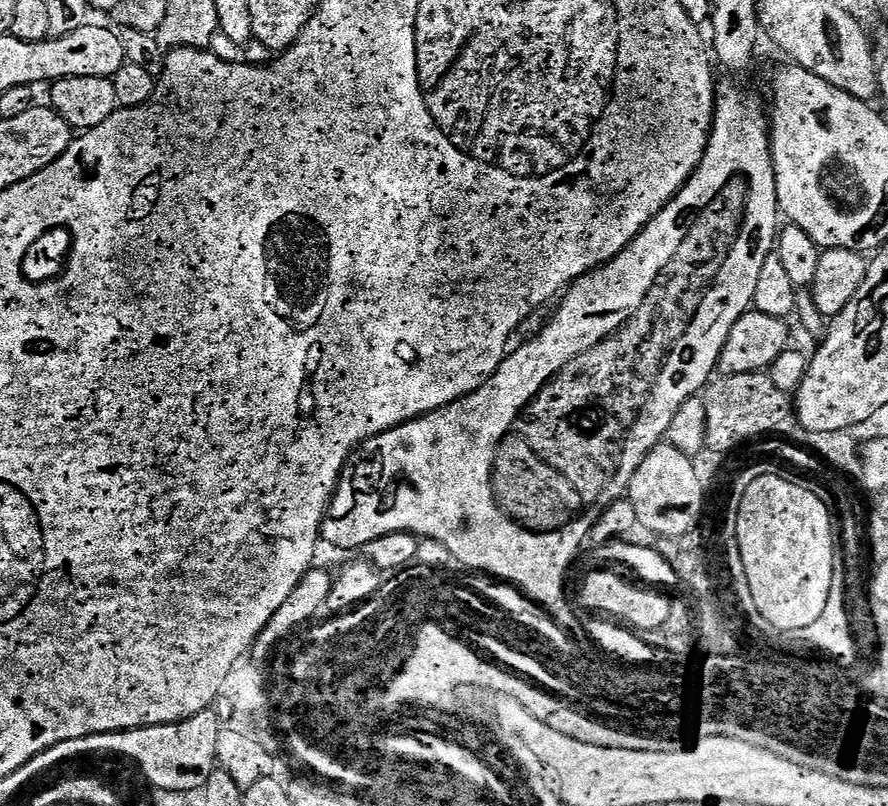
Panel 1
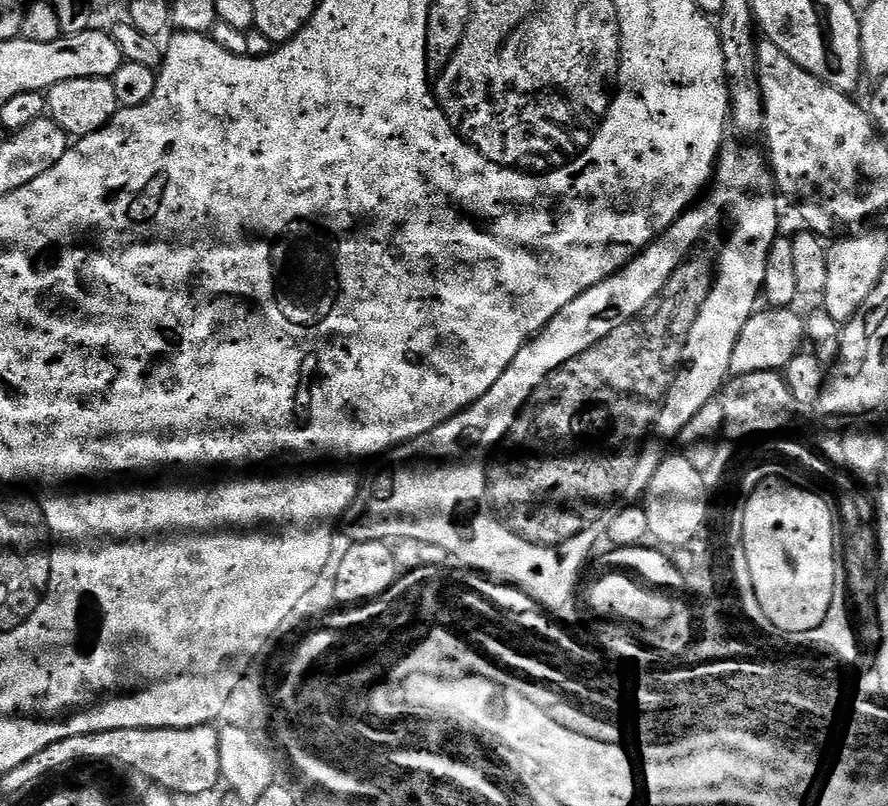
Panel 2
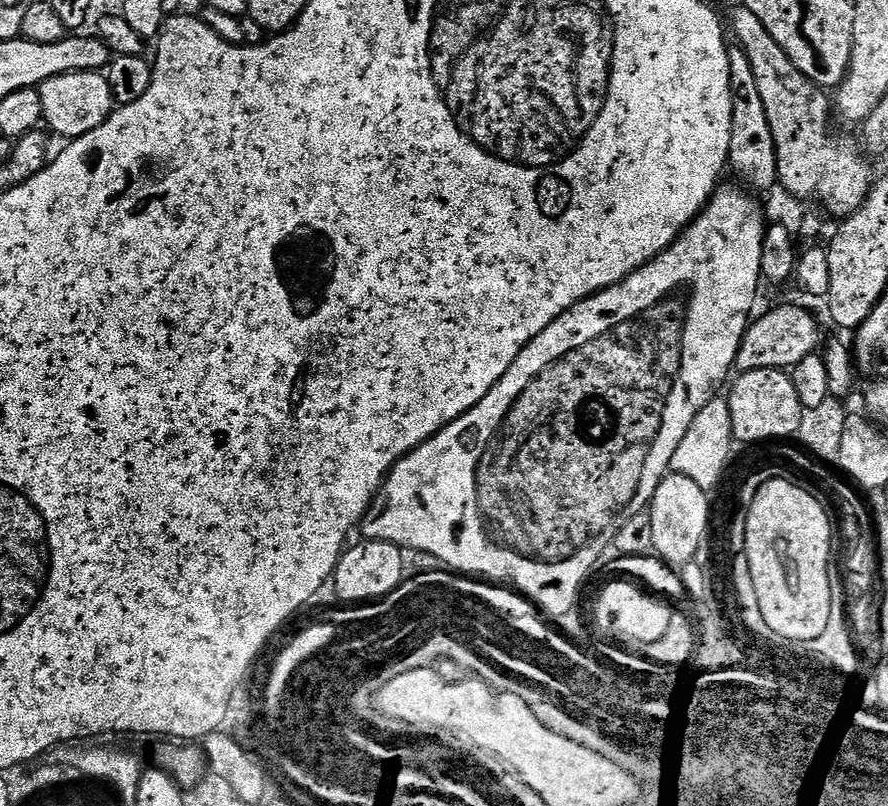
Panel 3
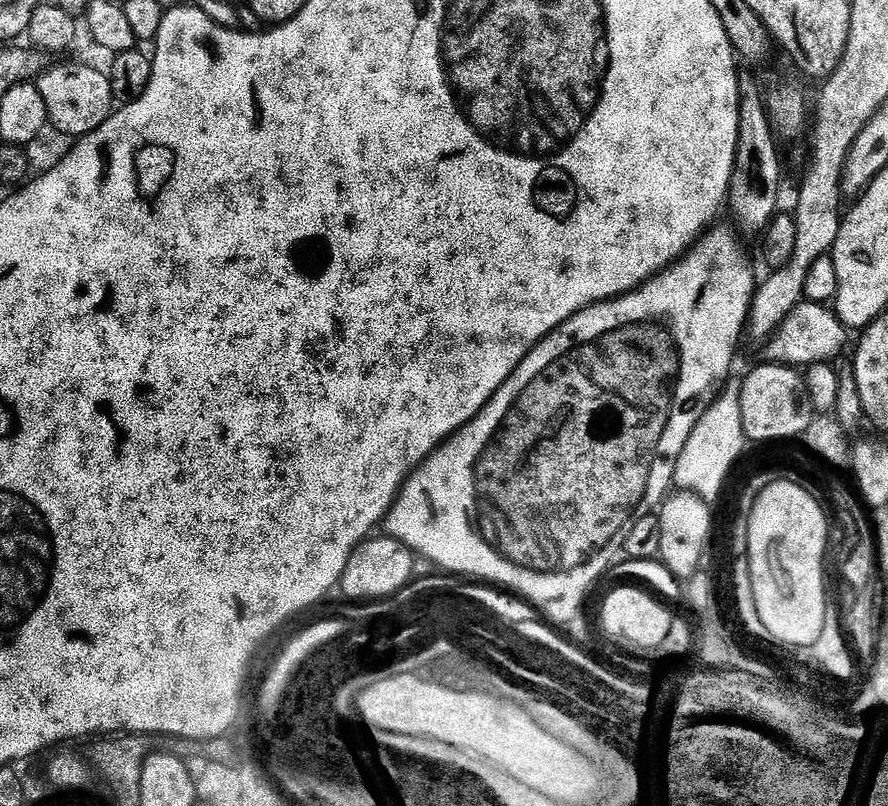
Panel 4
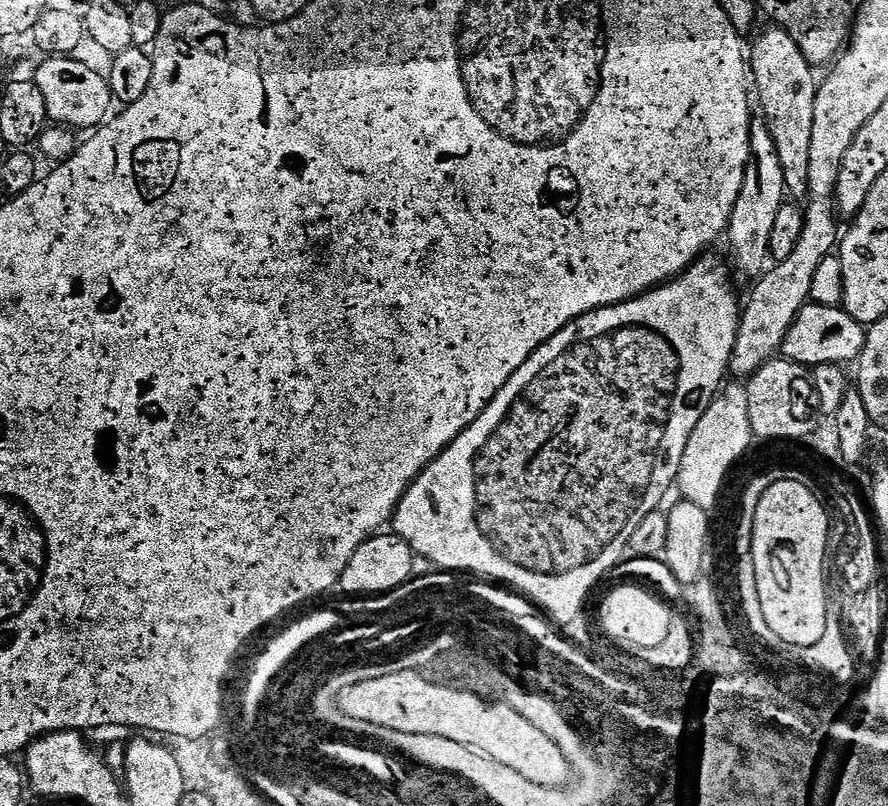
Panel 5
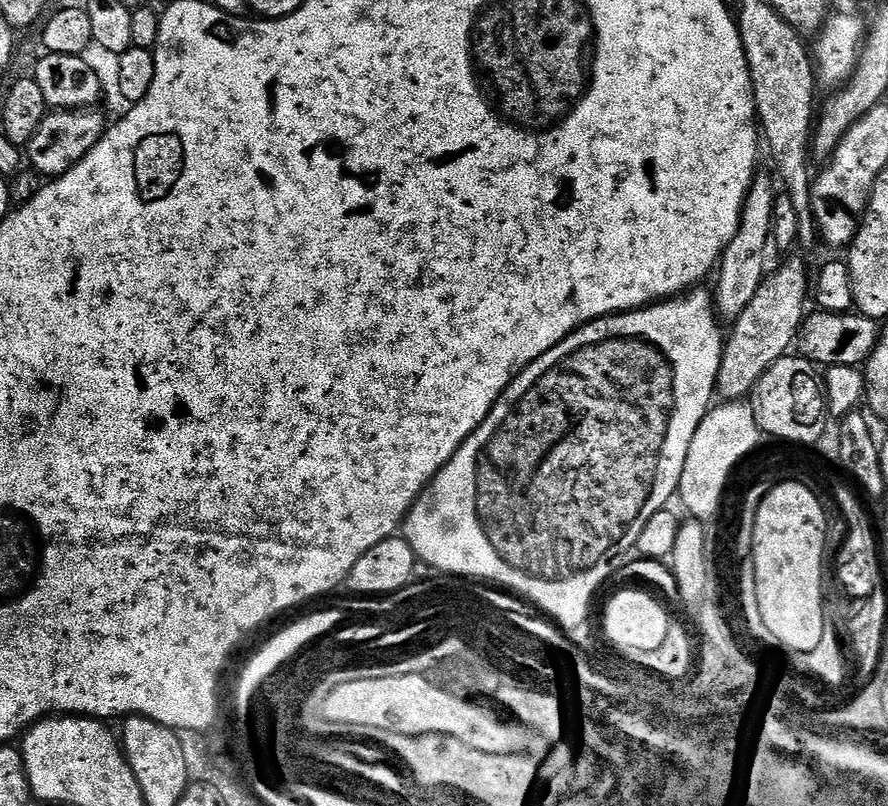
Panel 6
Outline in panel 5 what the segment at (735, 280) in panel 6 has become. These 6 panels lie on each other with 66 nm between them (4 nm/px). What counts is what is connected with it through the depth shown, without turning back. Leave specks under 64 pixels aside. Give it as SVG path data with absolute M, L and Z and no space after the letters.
M760 114L751 117L749 125L748 161L742 174L741 189L734 202L732 217L728 223L726 241L732 247L732 256L736 264L746 275L756 278L765 271L770 257L770 233L778 210L786 203L786 191L783 180L782 164L775 150L767 122Z

